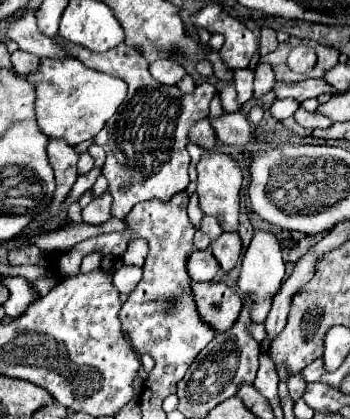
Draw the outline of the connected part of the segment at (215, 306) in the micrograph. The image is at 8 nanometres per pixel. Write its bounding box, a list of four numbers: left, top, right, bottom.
[193,282,241,332]

